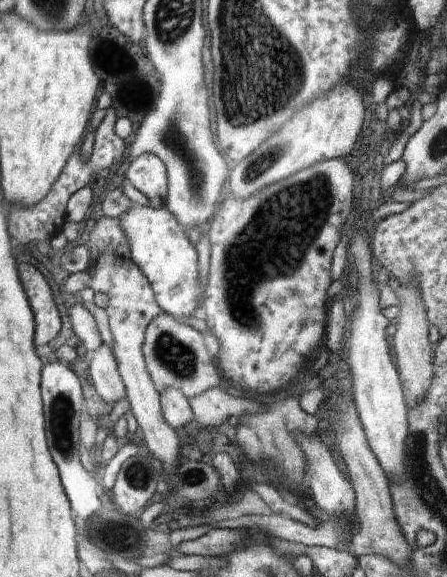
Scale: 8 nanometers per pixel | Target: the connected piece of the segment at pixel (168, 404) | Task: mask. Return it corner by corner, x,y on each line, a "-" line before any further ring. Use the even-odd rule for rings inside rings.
167,387
160,393
160,404
165,423
168,423
173,431
186,427
194,420
189,400
175,387

